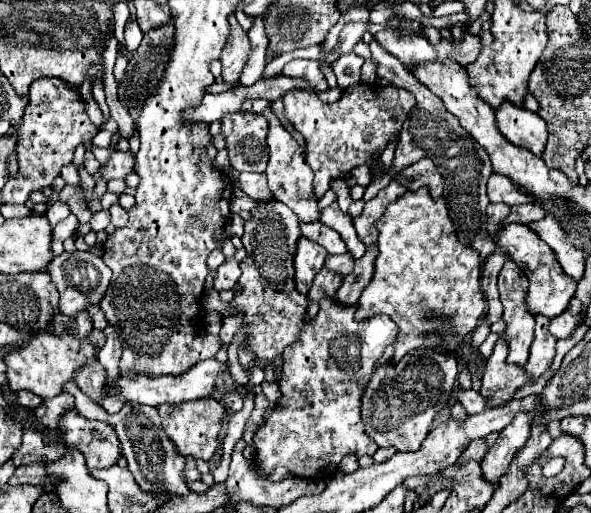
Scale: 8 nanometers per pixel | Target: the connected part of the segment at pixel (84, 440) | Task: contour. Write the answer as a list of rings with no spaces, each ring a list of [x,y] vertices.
[[[76,409],[62,415],[59,421],[60,433],[65,441],[86,457],[90,465],[112,467],[118,463],[118,455],[122,455],[120,441],[116,431],[104,421],[90,420],[81,416]]]

